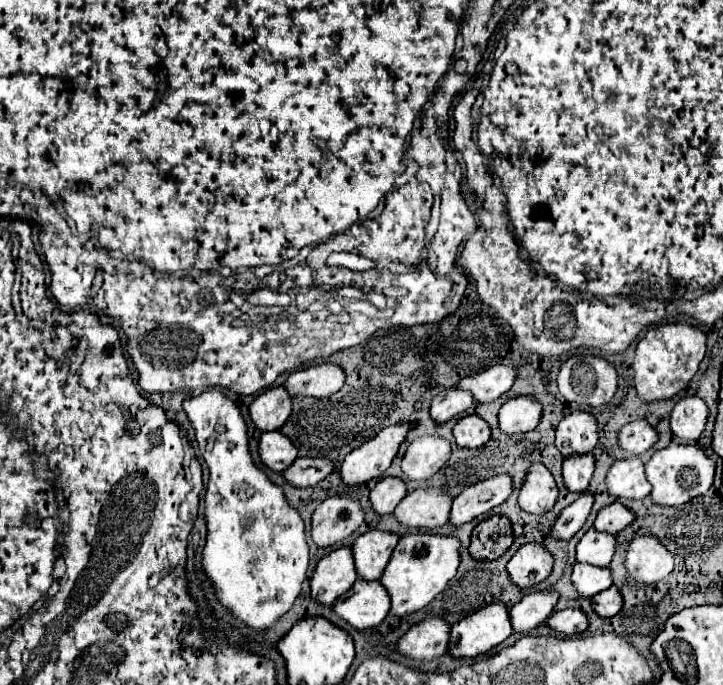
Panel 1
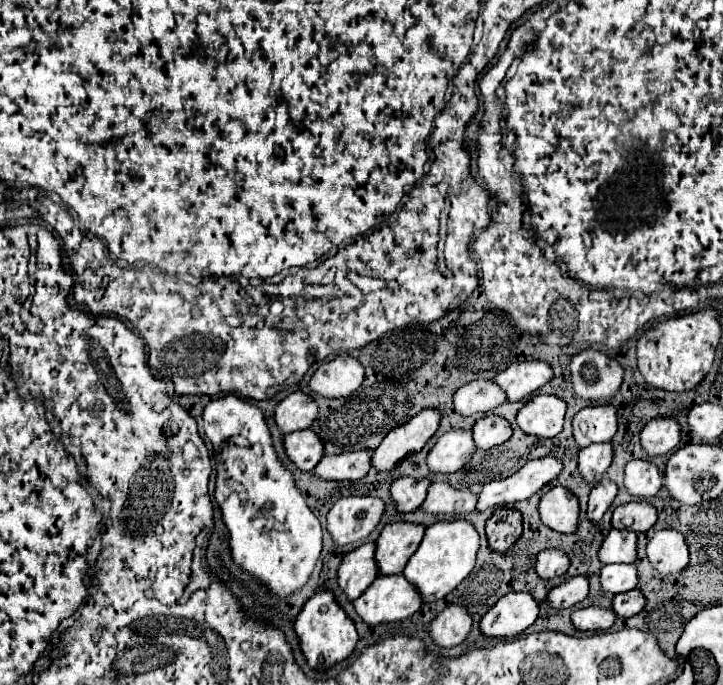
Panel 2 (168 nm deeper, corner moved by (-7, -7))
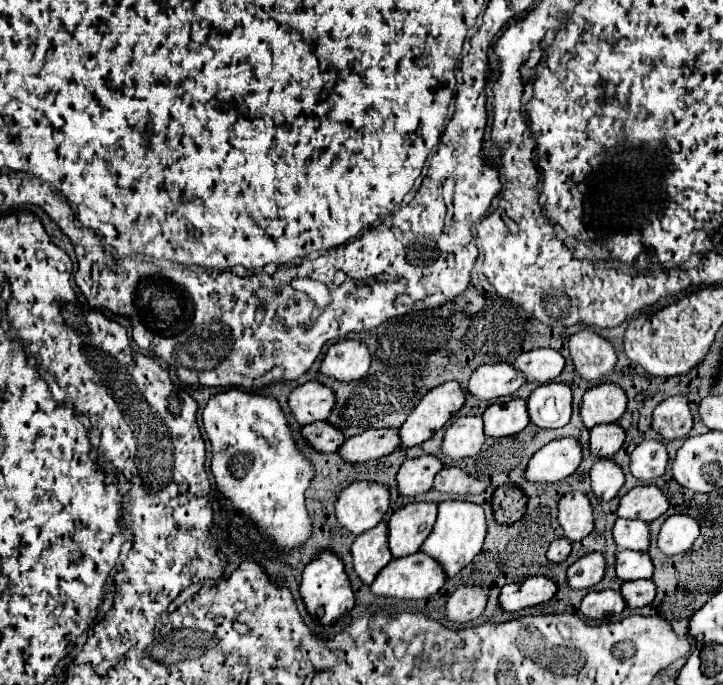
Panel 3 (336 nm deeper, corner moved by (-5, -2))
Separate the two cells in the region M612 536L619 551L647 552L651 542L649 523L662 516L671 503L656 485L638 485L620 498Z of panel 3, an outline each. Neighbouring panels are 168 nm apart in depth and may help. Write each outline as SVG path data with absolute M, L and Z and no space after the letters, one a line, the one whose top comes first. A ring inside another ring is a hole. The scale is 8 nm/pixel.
M638 485L620 498L618 517L650 523L662 516L671 503L656 485Z
M618 517L612 536L619 551L647 552L651 542L649 523Z

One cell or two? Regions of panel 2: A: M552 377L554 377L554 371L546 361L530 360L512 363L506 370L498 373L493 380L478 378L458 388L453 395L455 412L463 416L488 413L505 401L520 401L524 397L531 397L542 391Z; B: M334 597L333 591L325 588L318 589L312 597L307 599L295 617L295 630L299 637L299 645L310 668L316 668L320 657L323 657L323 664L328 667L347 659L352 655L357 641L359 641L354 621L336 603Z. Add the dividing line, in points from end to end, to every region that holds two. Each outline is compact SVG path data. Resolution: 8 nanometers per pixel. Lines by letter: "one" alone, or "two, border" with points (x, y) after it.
A: two, border (493, 379), (504, 391), (507, 400)
B: one

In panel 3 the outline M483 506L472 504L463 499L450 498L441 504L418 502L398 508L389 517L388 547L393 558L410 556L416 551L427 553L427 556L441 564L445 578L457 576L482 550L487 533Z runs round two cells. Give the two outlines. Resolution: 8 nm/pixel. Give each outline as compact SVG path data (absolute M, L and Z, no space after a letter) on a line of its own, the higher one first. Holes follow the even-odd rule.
M450 498L438 505L434 527L428 538L420 545L419 552L427 553L427 556L436 560L437 564L441 564L445 578L457 576L482 550L487 533L484 512L483 506L463 499Z
M432 502L406 504L389 517L388 547L393 558L419 551L436 521L438 505Z

